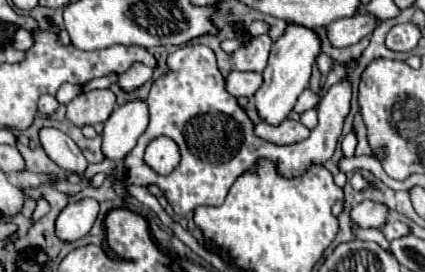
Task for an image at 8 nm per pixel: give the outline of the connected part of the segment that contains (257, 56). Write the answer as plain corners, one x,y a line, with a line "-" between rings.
267,34
253,38
247,48
239,48
233,52
233,64
237,70
249,70
249,72
261,72
267,66
269,58
269,48
271,48
271,38

